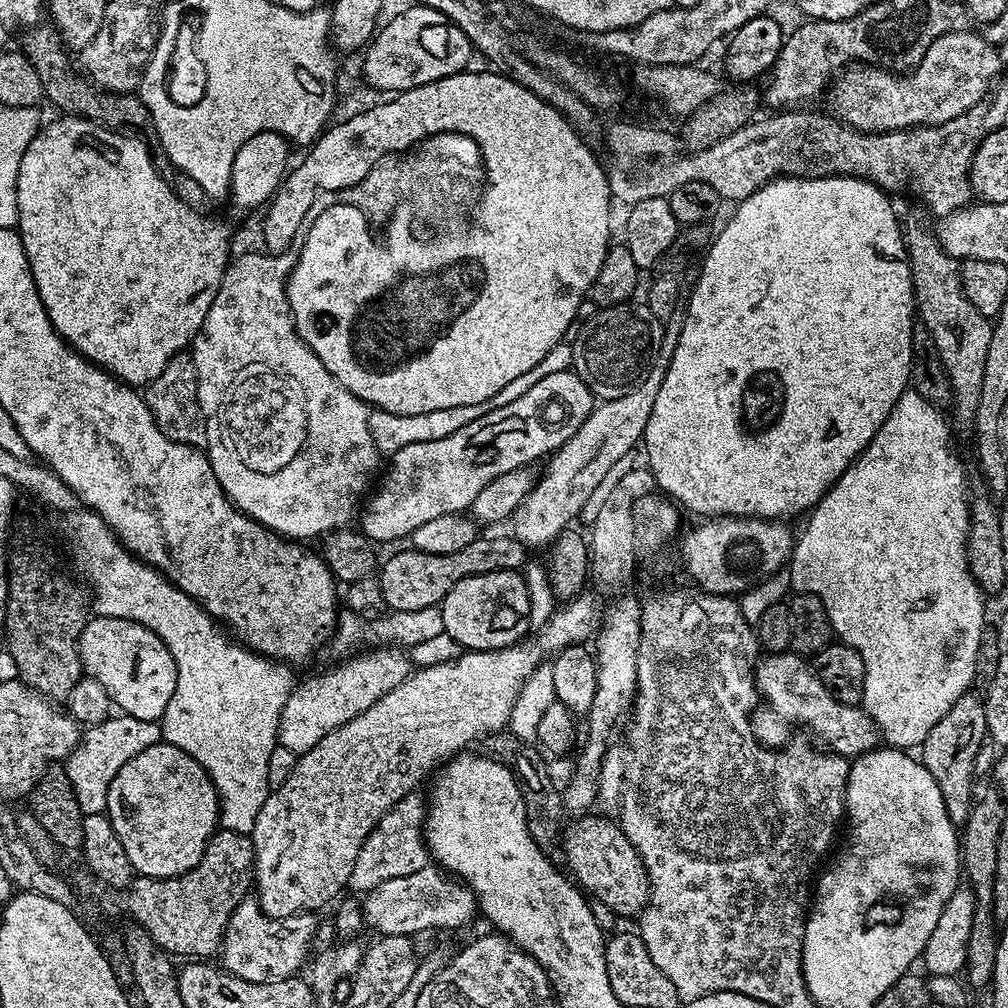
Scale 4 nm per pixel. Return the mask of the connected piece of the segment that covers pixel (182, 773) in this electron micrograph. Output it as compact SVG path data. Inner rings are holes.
M163 742L134 754L110 782L106 814L126 849L133 873L154 878L181 876L202 858L208 840L218 831L220 795L190 754Z

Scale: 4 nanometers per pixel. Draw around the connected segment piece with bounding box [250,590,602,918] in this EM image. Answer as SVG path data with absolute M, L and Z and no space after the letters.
M584 590L557 607L533 640L524 638L508 648L493 648L490 652L468 650L445 664L416 668L390 694L378 698L358 718L330 730L314 750L299 756L286 782L269 791L250 833L256 855L254 895L260 901L260 909L270 918L286 918L299 912L315 913L316 908L331 905L348 888L358 850L362 850L382 814L389 812L403 796L419 789L424 776L425 780L431 777L441 765L472 746L468 744L505 731L524 680L546 658L595 637L602 623L602 604L600 608L588 592Z

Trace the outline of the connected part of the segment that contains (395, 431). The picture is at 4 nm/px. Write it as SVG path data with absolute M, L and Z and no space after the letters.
M561 342L552 347L550 354L544 359L544 363L534 366L526 374L514 378L512 386L502 386L498 394L494 394L492 401L487 400L474 406L450 406L450 410L430 410L430 414L390 414L379 410L372 410L368 413L368 429L374 438L376 451L381 454L391 454L402 450L402 446L414 446L414 442L434 442L438 438L450 438L454 430L462 430L470 422L474 422L479 416L485 416L492 407L501 408L506 406L511 396L521 396L534 386L534 382L542 382L546 374L551 372L567 372L572 368L572 346L571 343Z

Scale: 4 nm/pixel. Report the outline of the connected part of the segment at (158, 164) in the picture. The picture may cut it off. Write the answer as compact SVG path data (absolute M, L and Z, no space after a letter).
M36 36L36 40L22 40L22 51L42 81L47 103L50 102L56 106L59 109L58 112L63 115L85 116L107 128L139 134L148 144L149 151L152 153L152 161L157 170L162 174L171 173L174 161L168 155L168 149L160 145L160 133L153 126L151 109L145 106L143 99L135 93L94 93L98 96L80 94L80 82L78 79L72 78L70 74L69 53L66 48L56 48L56 44L61 41L63 40L59 37L52 40L52 44L48 44L48 36Z

